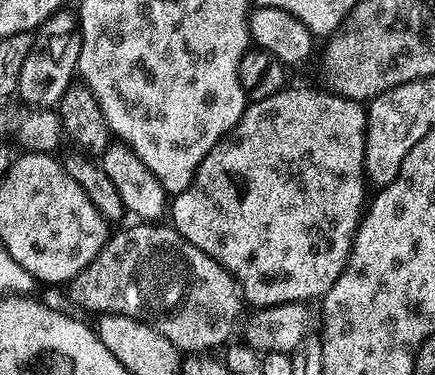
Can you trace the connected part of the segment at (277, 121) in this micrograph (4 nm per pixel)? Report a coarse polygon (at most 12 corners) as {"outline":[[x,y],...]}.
{"outline":[[277,89],[170,202],[253,307],[323,299],[365,107]]}

